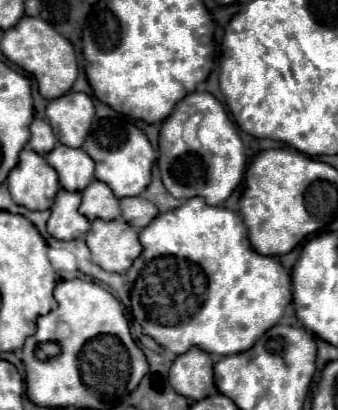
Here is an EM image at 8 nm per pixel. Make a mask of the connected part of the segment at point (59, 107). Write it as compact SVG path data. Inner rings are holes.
M67 93L59 99L53 99L47 105L47 119L59 139L67 147L81 147L91 123L95 107L93 99L85 93Z

